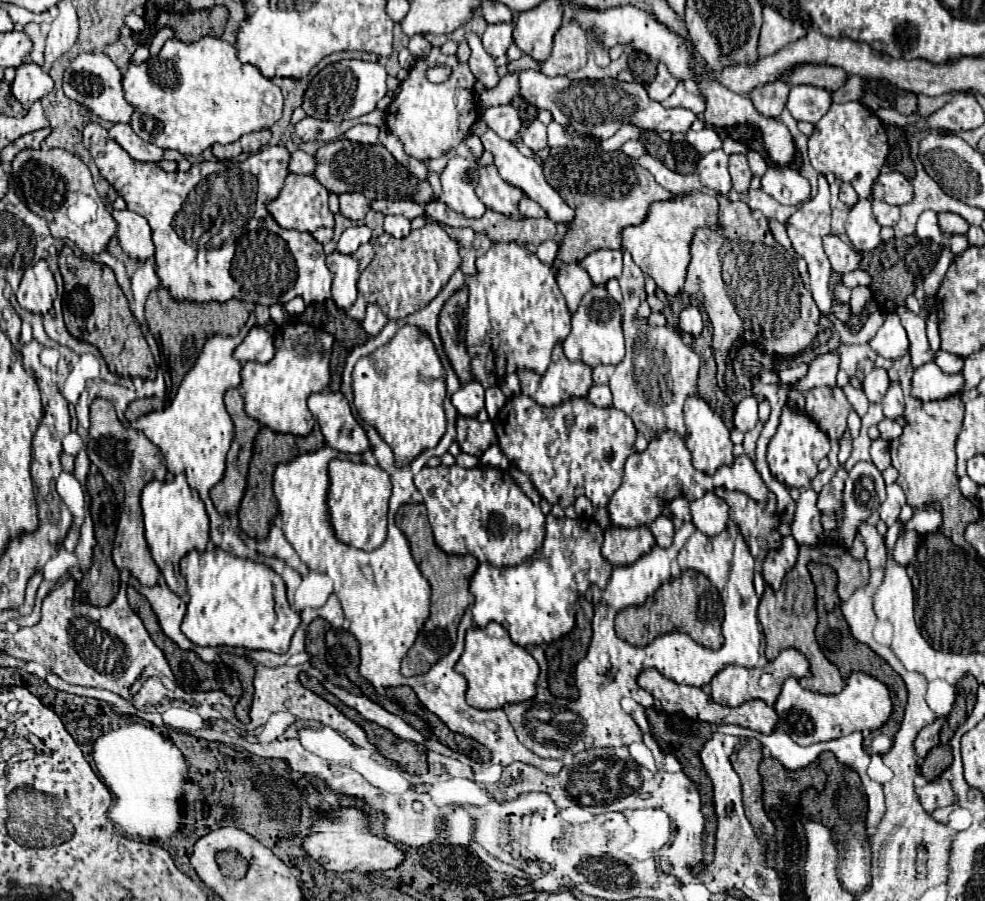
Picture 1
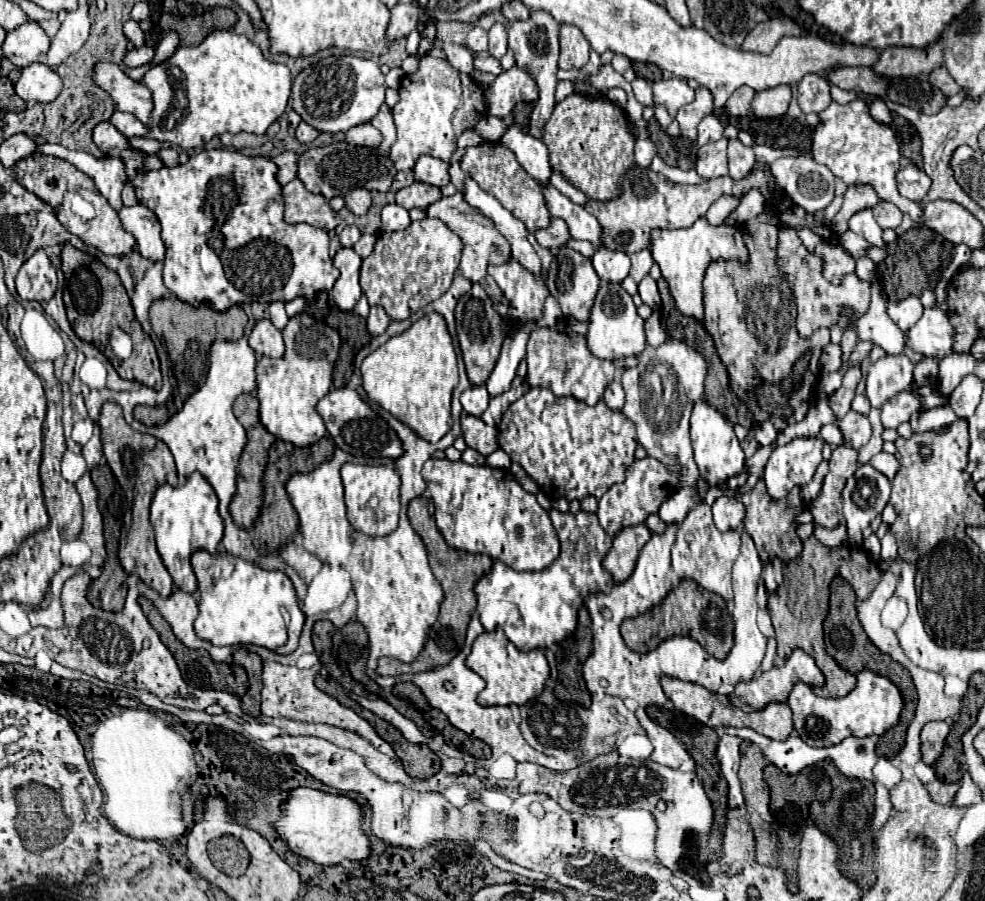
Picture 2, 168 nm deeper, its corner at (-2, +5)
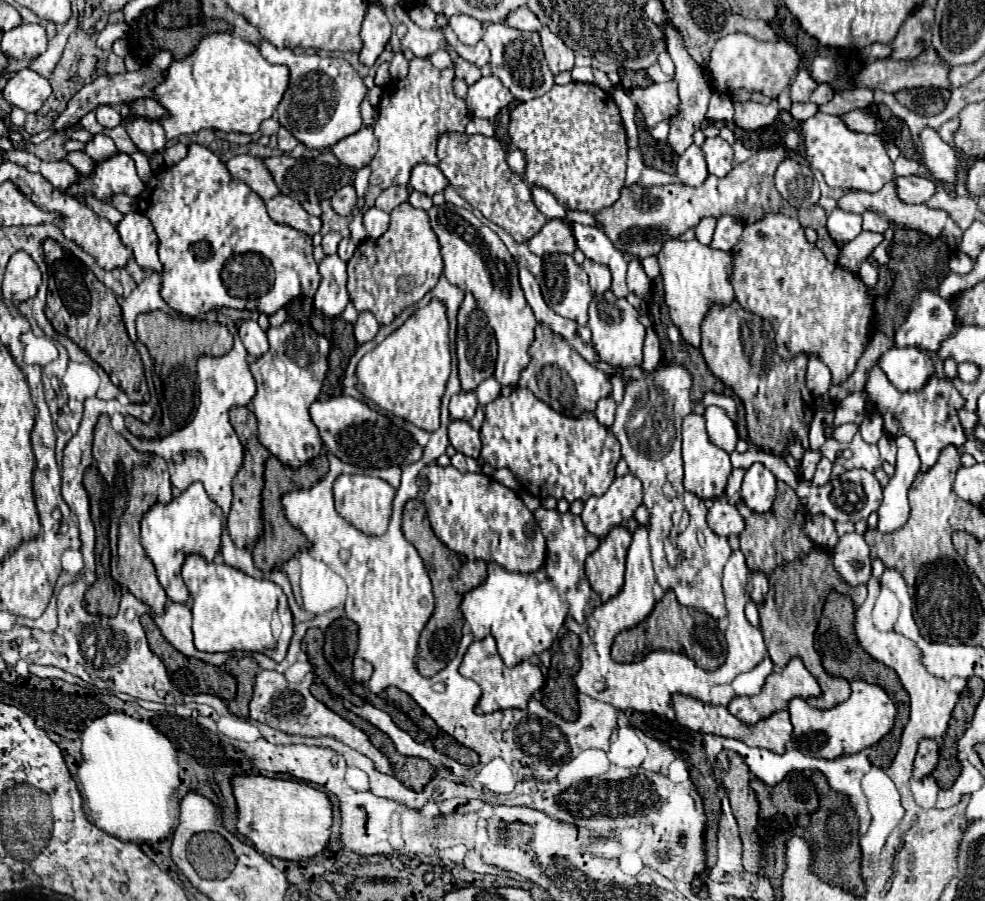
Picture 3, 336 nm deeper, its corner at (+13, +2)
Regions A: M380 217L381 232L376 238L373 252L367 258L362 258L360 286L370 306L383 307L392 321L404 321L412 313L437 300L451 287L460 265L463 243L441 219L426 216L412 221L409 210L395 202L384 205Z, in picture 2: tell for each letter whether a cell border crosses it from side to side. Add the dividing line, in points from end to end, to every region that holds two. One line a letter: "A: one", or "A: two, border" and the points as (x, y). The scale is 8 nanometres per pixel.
A: two, border (411, 220), (407, 226), (399, 230), (391, 232), (381, 231)

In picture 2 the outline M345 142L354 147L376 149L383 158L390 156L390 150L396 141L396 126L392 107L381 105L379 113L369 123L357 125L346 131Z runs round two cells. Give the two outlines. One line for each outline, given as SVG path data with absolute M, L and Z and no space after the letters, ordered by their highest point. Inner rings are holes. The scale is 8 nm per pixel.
M386 104L381 105L379 113L377 113L375 118L370 122L373 127L376 127L376 129L383 134L383 142L376 151L378 151L383 158L387 158L390 156L391 147L396 141L396 126L392 107Z
M369 123L357 125L346 131L345 142L350 143L354 147L366 147L368 149L376 149L383 142L383 134Z

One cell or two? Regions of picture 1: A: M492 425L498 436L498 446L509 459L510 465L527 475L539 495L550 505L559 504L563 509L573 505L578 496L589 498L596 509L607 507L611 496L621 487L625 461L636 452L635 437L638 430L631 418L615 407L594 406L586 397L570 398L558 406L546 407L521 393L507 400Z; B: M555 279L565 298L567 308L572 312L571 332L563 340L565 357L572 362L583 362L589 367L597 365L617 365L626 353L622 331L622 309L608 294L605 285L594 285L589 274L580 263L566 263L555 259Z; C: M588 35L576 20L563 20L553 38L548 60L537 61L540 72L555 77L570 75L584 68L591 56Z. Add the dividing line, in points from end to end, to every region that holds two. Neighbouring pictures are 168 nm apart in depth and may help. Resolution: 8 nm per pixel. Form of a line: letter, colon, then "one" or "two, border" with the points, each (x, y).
A: one
B: two, border (594, 285), (580, 298), (578, 306), (572, 312)
C: one

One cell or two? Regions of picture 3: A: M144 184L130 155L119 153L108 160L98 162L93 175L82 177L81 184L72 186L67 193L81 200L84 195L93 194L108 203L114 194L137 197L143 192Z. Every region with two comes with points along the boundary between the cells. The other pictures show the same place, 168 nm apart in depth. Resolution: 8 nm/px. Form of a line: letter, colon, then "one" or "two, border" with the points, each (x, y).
A: one

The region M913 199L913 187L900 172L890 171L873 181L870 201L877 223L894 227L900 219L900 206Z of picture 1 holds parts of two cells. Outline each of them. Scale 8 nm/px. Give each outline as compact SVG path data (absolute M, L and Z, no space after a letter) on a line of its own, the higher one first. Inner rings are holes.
M890 171L873 181L870 201L879 200L895 206L905 205L913 199L913 187L900 172Z
M872 200L872 212L877 223L883 227L894 227L900 219L900 207L883 201Z

